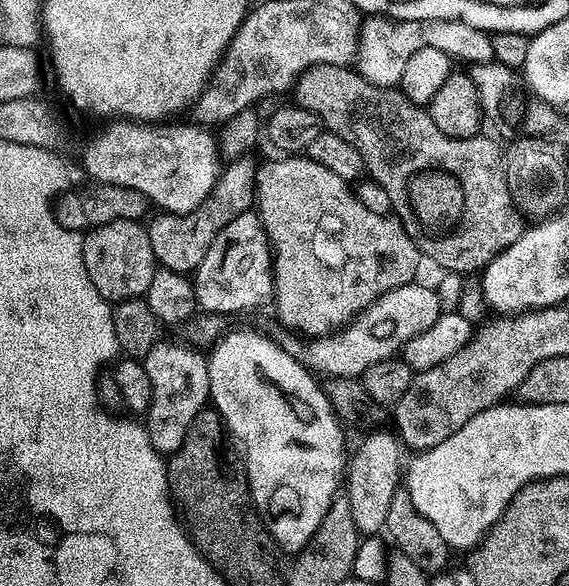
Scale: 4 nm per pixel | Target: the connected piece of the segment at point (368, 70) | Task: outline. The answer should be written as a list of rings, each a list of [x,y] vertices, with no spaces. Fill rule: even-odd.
[[[368,18],[360,26],[360,50],[358,53],[358,71],[365,76],[371,84],[382,84],[385,86],[399,85],[402,78],[402,70],[406,62],[414,54],[414,50],[422,50],[422,46],[433,44],[438,50],[442,50],[453,61],[465,60],[468,66],[477,64],[489,64],[494,60],[495,50],[493,37],[481,28],[475,28],[462,20],[390,20],[387,18]]]

